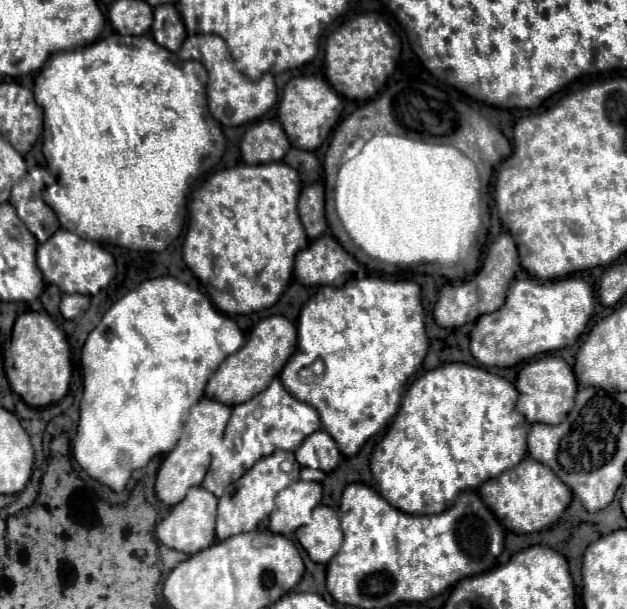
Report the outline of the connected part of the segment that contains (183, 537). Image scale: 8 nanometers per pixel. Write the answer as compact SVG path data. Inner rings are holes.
M192 487L188 491L188 495L172 507L172 511L168 513L168 517L164 517L158 525L156 525L156 537L160 543L164 543L170 549L178 549L184 551L186 555L194 555L206 547L210 547L216 541L214 535L214 527L216 527L216 503L218 499L206 491L204 487Z

